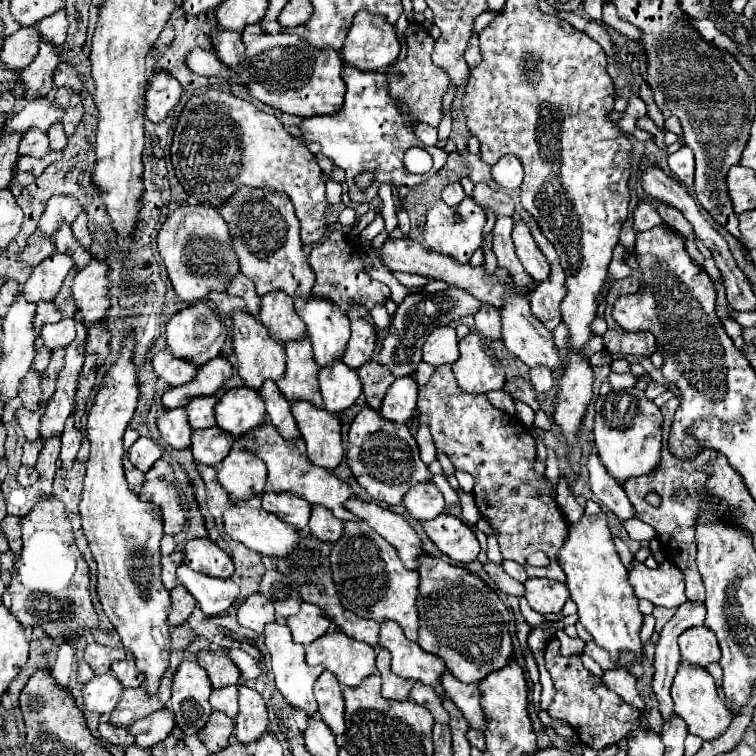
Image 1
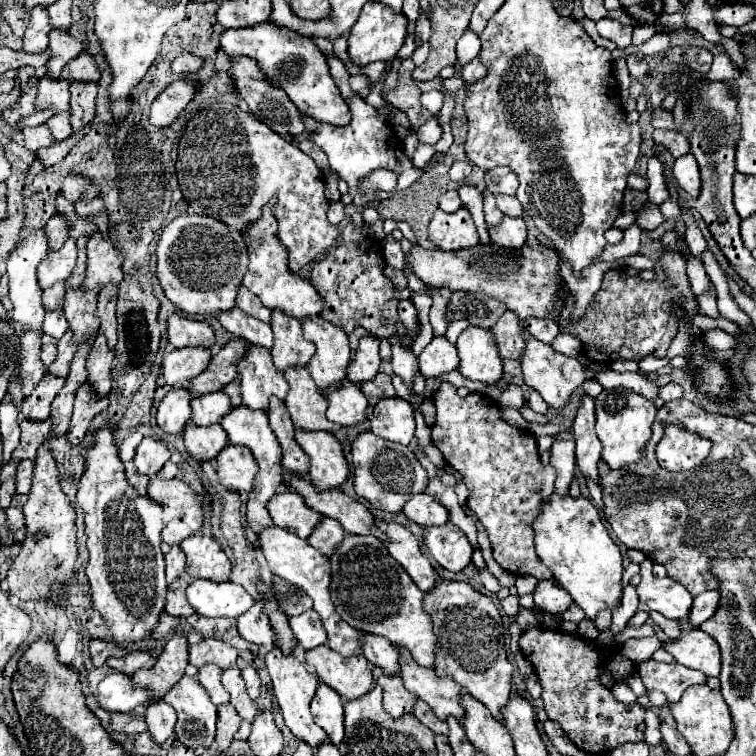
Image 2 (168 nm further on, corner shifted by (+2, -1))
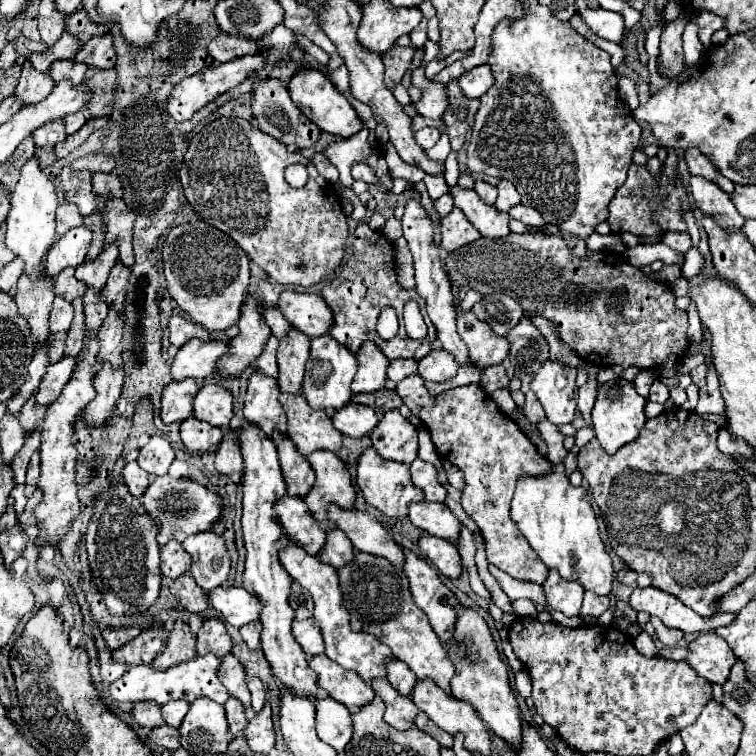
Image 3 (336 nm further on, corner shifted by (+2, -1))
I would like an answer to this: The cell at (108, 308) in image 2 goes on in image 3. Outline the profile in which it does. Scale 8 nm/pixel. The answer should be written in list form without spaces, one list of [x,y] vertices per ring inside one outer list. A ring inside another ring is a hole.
[[[120,262],[114,264],[106,286],[100,290],[104,302],[114,308],[118,314],[124,308],[124,294],[126,294],[126,284],[128,284],[128,276],[130,276],[130,268],[122,266]]]

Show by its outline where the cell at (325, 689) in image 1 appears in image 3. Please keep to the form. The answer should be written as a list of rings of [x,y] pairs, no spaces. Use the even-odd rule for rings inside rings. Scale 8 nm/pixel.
[[[328,696],[316,700],[316,732],[334,750],[344,750],[344,746],[352,738],[352,722],[348,708]]]

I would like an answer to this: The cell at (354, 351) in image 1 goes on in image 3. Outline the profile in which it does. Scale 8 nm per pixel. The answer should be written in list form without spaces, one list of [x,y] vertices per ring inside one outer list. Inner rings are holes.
[[[364,342],[356,352],[358,372],[352,380],[352,392],[376,392],[386,386],[388,358],[380,354],[374,342]]]

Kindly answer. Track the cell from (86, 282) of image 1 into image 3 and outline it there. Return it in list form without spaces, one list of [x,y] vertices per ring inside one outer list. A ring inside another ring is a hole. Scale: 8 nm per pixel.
[[[110,200],[106,204],[104,214],[102,214],[102,222],[104,222],[104,228],[106,228],[104,246],[116,244],[118,250],[120,250],[118,260],[126,268],[130,268],[134,264],[134,252],[132,252],[134,212],[122,200]]]

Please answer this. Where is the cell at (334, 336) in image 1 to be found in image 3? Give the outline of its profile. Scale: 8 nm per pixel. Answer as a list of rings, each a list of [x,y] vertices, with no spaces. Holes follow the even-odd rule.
[[[322,334],[318,338],[312,338],[312,350],[310,350],[310,358],[312,362],[328,362],[330,366],[306,366],[306,376],[302,382],[302,392],[308,400],[308,404],[316,410],[336,410],[342,408],[350,398],[352,398],[352,390],[350,390],[350,382],[356,374],[356,358],[354,352],[348,350],[346,346],[340,346],[340,342],[336,342],[330,334]]]

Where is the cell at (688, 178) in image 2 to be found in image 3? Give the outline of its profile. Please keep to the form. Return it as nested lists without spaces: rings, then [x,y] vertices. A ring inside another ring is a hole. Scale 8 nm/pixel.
[[[690,174],[688,178],[688,188],[694,198],[696,208],[700,208],[702,214],[710,216],[722,216],[722,228],[726,226],[728,230],[740,230],[742,224],[746,222],[738,210],[734,208],[730,196],[712,180],[706,180],[704,176],[694,176]]]

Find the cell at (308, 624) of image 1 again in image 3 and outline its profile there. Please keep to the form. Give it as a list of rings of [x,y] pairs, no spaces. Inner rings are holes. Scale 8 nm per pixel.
[[[314,618],[294,620],[292,634],[294,634],[294,638],[298,640],[298,644],[302,646],[302,650],[308,656],[314,656],[314,654],[322,654],[324,652],[322,634],[320,634],[320,628],[314,624]]]

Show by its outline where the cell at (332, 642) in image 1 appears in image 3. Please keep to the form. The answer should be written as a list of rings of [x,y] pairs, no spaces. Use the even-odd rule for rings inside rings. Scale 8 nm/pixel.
[[[324,654],[310,656],[308,664],[318,674],[318,686],[324,688],[328,696],[342,702],[346,708],[356,710],[372,702],[374,690],[352,670],[344,670],[340,664],[332,662]]]

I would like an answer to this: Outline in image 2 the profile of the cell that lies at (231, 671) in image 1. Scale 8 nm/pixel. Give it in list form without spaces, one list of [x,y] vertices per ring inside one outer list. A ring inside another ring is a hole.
[[[204,638],[198,644],[190,646],[190,664],[200,668],[204,664],[216,664],[222,670],[228,666],[236,666],[236,650],[222,642],[222,640],[214,640],[214,638]]]

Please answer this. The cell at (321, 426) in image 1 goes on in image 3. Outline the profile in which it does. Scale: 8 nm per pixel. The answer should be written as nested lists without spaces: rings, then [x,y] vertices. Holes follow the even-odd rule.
[[[316,450],[316,454],[310,454],[306,458],[314,472],[316,472],[316,482],[312,490],[308,492],[308,498],[304,502],[308,504],[310,512],[322,526],[324,530],[336,528],[332,522],[326,520],[326,508],[330,504],[338,504],[342,508],[352,508],[354,506],[354,488],[350,480],[350,472],[346,464],[332,452],[328,450]]]

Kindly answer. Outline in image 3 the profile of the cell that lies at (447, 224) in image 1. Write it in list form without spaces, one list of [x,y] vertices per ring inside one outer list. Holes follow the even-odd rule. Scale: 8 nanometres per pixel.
[[[454,208],[448,216],[440,220],[440,236],[442,242],[440,246],[446,252],[454,252],[474,240],[480,238],[480,232],[470,224],[470,220],[464,216],[460,208]]]

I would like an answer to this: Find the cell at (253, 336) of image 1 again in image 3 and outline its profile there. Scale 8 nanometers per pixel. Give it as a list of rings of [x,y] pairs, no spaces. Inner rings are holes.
[[[260,368],[248,380],[248,390],[244,398],[244,418],[258,424],[268,436],[274,430],[286,432],[286,414],[280,406],[280,388],[274,378],[260,374]]]

